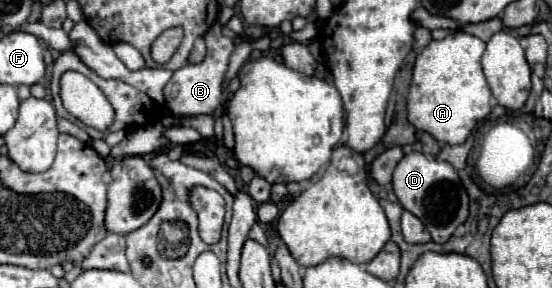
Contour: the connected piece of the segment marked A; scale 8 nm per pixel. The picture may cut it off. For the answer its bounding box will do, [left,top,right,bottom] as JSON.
[406,33,490,145]

